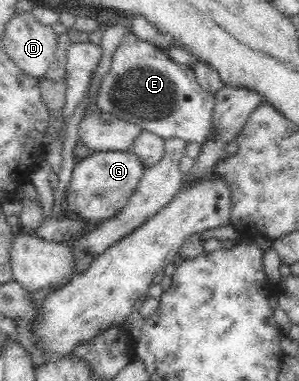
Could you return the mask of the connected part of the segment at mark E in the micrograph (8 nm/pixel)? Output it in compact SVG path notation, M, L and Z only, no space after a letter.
M129 32L113 52L111 66L102 77L96 107L119 119L130 121L162 137L181 138L205 145L215 139L215 97L199 83L190 66L175 63L159 46Z

